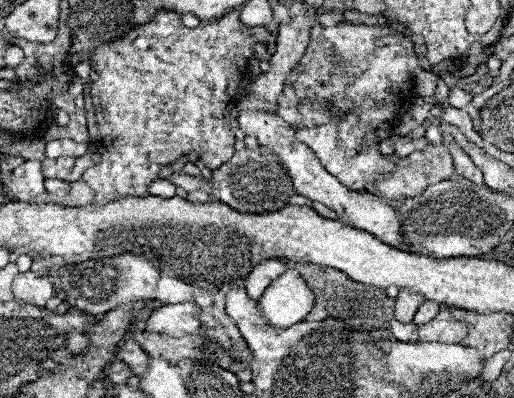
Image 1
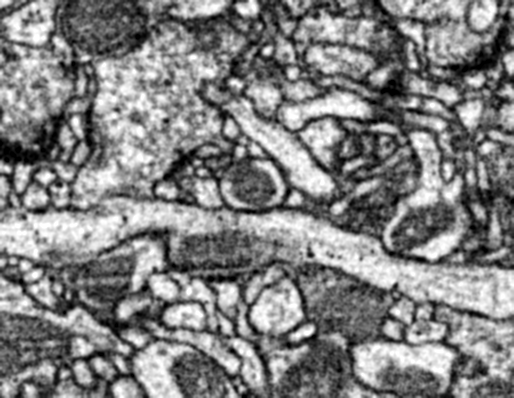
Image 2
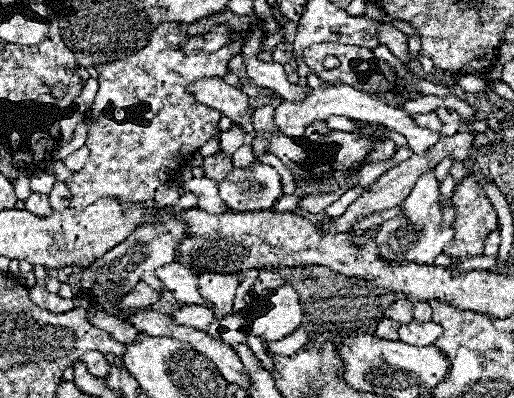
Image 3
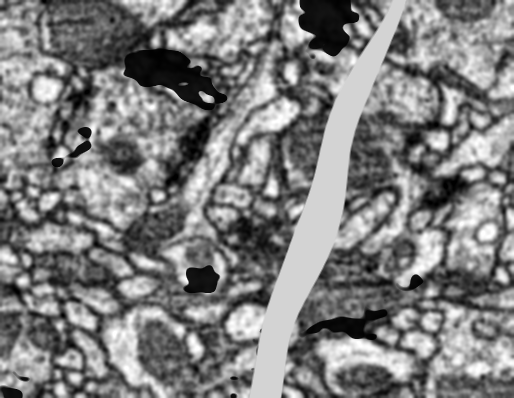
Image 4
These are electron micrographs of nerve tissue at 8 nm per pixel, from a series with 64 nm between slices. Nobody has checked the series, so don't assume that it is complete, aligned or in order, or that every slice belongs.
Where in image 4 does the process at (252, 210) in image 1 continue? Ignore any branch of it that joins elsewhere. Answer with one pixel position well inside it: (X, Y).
(241, 198)

